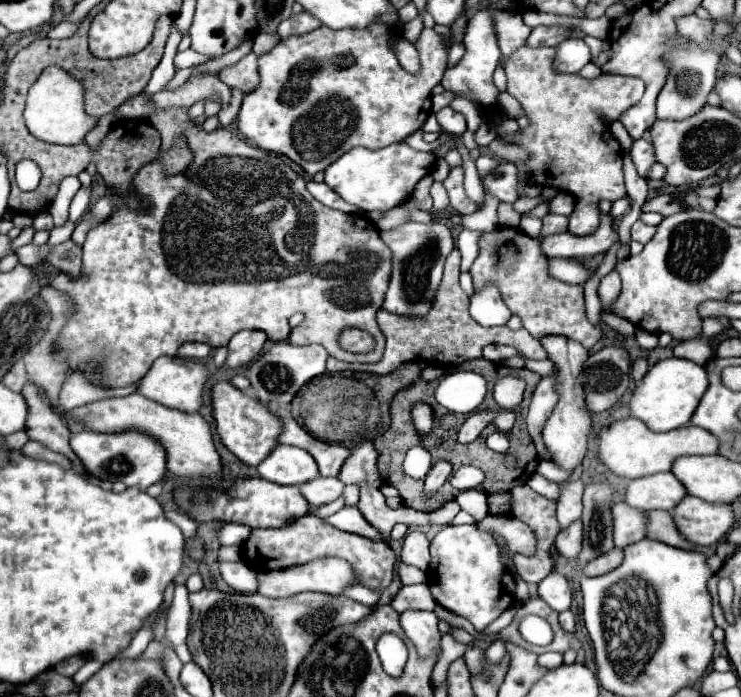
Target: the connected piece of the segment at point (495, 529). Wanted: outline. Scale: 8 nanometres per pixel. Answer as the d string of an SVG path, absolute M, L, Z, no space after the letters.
M488 514L478 524L478 528L482 528L484 532L488 532L492 536L500 536L502 540L506 540L504 550L500 550L500 560L502 560L504 568L508 568L508 556L514 556L514 554L532 556L536 550L536 534L530 530L530 526L526 526L524 522L520 522L512 516Z

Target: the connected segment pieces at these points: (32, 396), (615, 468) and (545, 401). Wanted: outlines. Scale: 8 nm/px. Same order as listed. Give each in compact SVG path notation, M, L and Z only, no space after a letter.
M26 384L22 388L22 396L26 396L26 404L30 406L30 416L28 416L26 428L24 428L28 434L28 440L36 440L46 448L50 448L58 454L64 454L74 464L74 470L84 472L80 460L76 458L76 454L72 452L72 448L68 444L68 440L70 440L68 426L54 410L50 410L50 406L46 406L42 402L38 388L34 384Z
M624 418L602 428L598 434L598 458L600 462L620 478L642 478L656 472L668 472L674 458L686 454L716 454L718 440L698 426L682 426L670 432L656 434L636 418Z
M556 368L550 376L544 376L540 380L540 384L536 386L534 390L534 396L532 396L532 402L530 402L530 410L528 410L528 416L526 416L526 422L528 422L528 430L530 430L530 436L536 444L536 450L538 450L538 456L540 458L548 458L548 450L542 442L542 428L548 420L548 416L552 414L554 406L558 404L558 392L556 392Z

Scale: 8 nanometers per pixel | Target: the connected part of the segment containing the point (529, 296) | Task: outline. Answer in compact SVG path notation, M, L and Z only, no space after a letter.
M546 214L542 218L544 226L540 236L492 236L492 232L480 236L480 254L470 268L474 290L480 292L484 286L494 284L500 290L502 300L510 308L512 314L520 316L524 328L536 338L544 336L564 336L580 342L586 350L590 350L602 336L602 326L592 324L586 318L584 306L584 284L562 284L548 274L546 260L550 260L542 250L542 240L552 234L566 232L568 218L560 214Z

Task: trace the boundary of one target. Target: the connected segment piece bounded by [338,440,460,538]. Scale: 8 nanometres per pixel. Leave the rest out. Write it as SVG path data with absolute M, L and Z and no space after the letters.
M366 440L362 444L358 444L358 448L354 448L346 460L346 464L342 464L342 472L338 474L338 478L344 482L344 484L360 484L360 502L358 502L358 510L362 512L362 516L366 518L366 522L370 526L374 526L382 538L390 538L390 532L396 524L404 522L404 524L452 524L454 516L460 512L460 506L456 500L450 500L446 502L442 508L434 510L434 512L418 512L418 510L412 510L408 506L402 506L398 510L392 510L386 506L386 498L382 496L380 492L380 486L383 483L378 470L376 470L376 458L378 458L378 452L374 448L374 442L372 440Z

